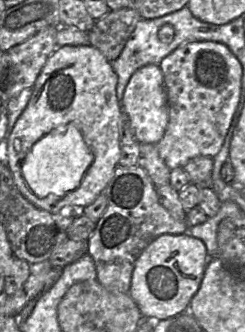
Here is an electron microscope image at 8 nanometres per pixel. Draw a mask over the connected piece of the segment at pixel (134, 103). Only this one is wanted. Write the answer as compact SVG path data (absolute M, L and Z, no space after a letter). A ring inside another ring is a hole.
M146 65L132 75L125 89L121 107L130 119L134 139L139 144L156 145L163 138L168 125L168 102L160 66Z

